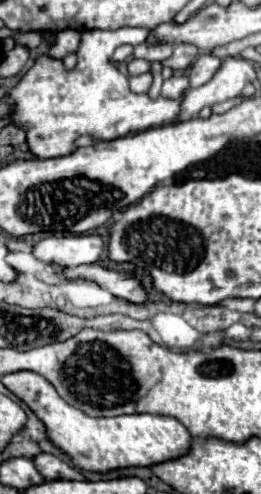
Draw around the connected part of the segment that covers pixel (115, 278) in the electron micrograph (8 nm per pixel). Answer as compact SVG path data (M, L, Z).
M96 263L80 265L80 267L74 267L74 269L62 269L62 273L70 279L84 277L84 279L96 281L98 285L102 285L104 289L108 289L116 297L122 297L130 303L146 303L146 291L142 289L140 281L132 273L106 269L106 267L100 267Z

